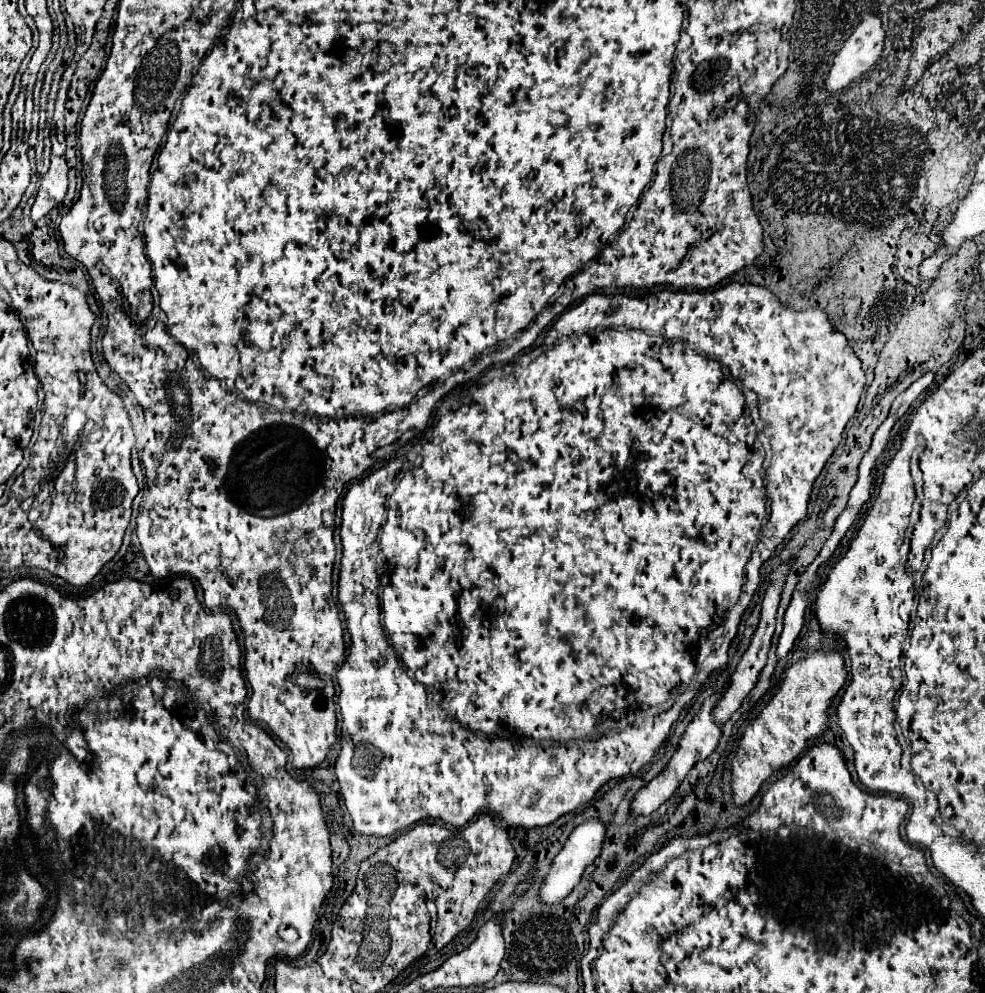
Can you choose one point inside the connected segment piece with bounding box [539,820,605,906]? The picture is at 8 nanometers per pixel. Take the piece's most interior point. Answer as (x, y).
(583, 845)

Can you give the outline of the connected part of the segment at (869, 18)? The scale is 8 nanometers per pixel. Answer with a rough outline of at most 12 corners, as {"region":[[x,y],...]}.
{"region":[[867,12],[837,52],[825,88],[845,88],[881,56],[885,32]]}

